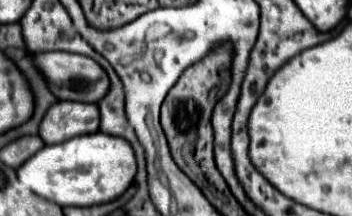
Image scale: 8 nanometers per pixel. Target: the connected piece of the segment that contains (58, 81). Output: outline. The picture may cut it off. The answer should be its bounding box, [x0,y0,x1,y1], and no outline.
[36,53,110,103]

